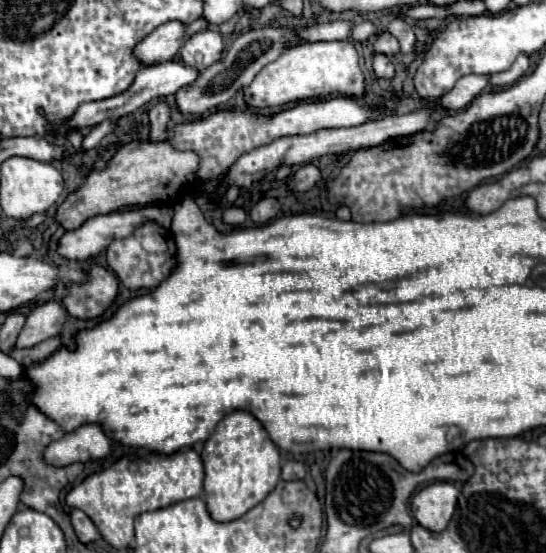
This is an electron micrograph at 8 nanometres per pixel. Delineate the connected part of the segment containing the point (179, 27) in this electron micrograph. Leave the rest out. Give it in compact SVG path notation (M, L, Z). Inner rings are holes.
M169 20L161 26L157 26L149 36L145 36L137 44L137 48L135 48L137 58L147 66L173 60L181 48L181 44L185 42L185 28L187 28L187 24L183 24L179 20Z

